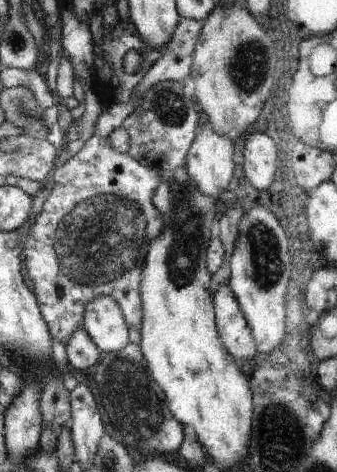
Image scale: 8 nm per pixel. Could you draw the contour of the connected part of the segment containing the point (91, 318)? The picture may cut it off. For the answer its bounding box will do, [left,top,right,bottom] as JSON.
[83,296,130,353]

